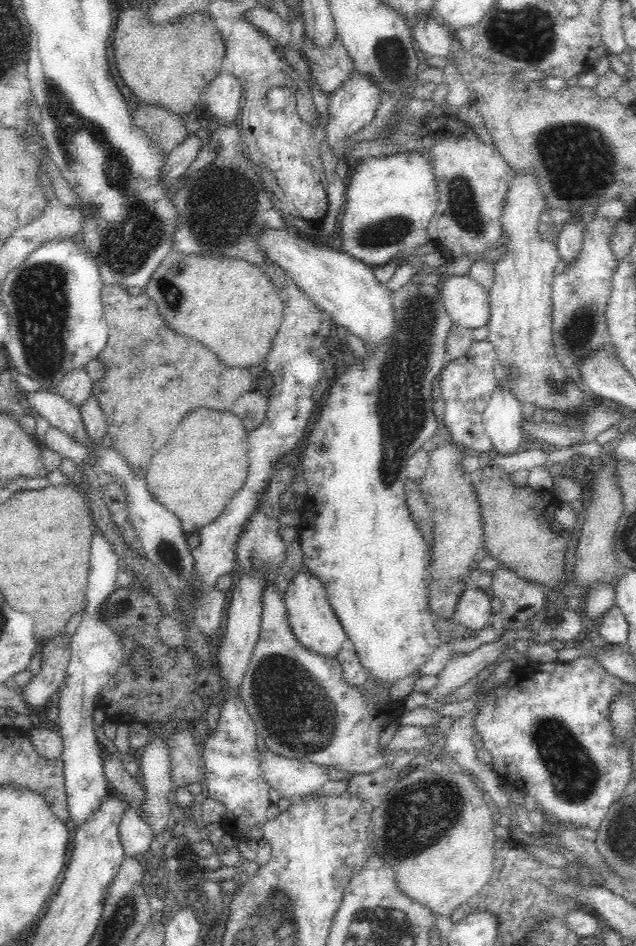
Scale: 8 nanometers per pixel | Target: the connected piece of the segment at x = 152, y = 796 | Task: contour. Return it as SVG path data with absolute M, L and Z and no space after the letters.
M152 737L139 765L139 778L146 795L142 810L137 814L146 825L150 825L154 835L167 828L171 806L169 797L175 790L170 764L169 746L160 737Z

